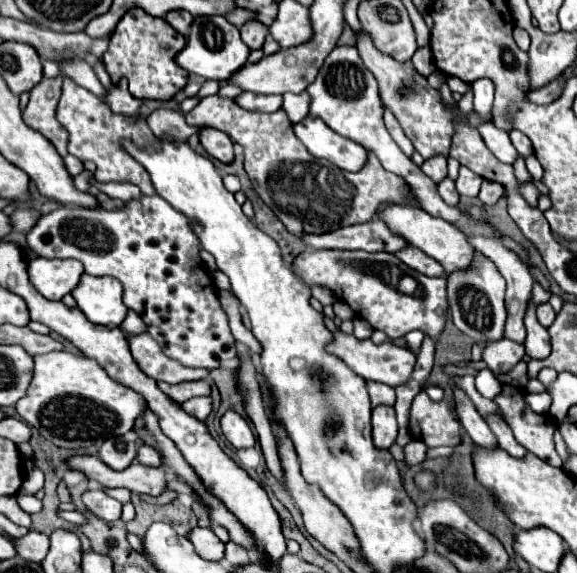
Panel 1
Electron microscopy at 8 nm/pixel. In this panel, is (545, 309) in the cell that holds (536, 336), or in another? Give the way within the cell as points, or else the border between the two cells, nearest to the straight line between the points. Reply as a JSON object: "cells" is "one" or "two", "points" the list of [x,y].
{"cells":"two","points":[[536,307],[536,317],[539,321],[539,324],[541,324],[542,327],[548,329]]}

